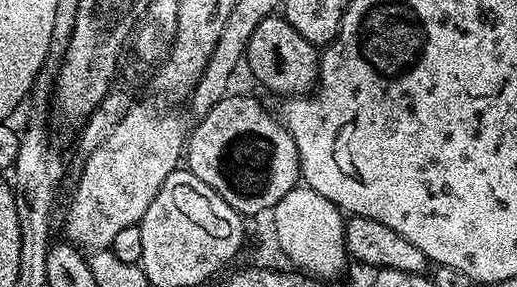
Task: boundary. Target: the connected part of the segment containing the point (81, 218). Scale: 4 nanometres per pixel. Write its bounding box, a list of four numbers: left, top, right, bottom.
[65,102,186,251]

